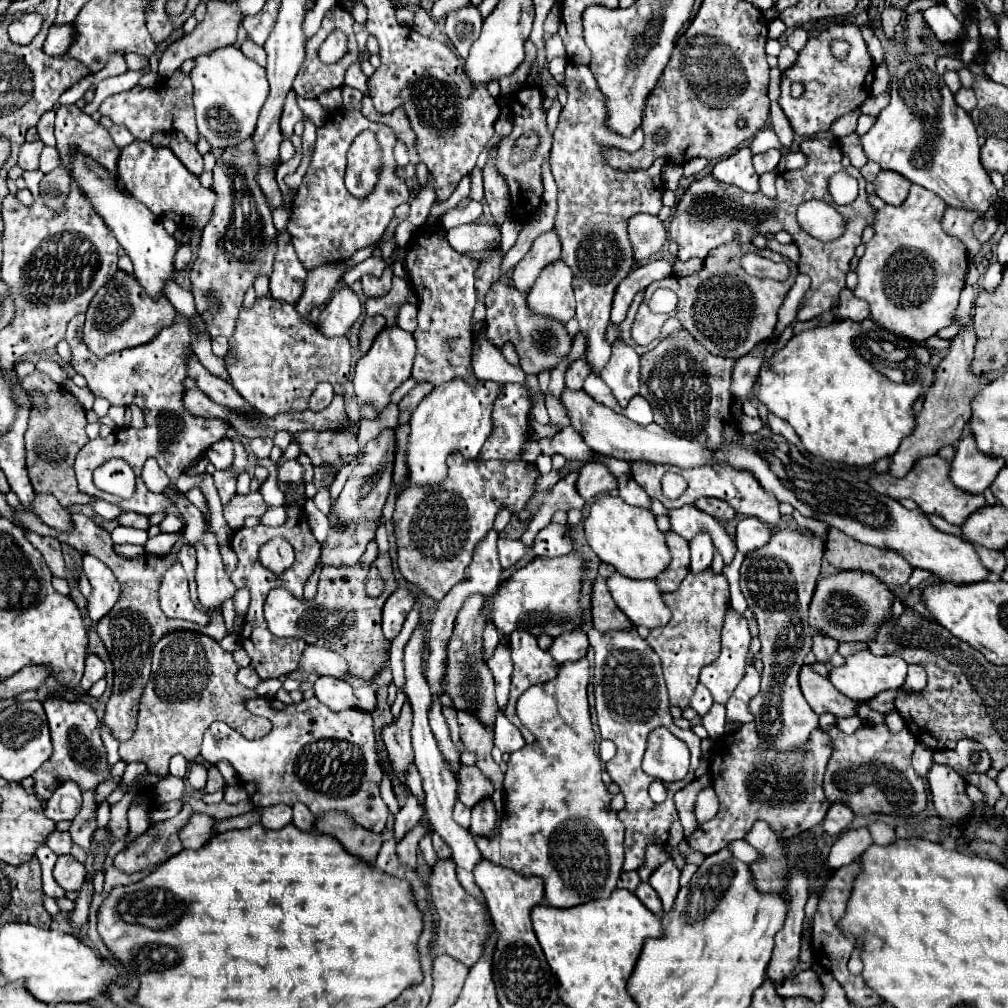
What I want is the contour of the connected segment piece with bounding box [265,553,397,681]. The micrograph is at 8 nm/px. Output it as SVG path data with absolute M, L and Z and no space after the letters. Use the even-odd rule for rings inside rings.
M381 553L371 565L353 565L353 567L327 565L321 571L315 599L295 599L287 595L279 601L277 607L269 611L269 615L265 603L265 619L269 623L271 633L277 637L285 635L285 621L289 621L289 635L299 633L297 637L305 639L305 643L327 647L343 655L349 663L349 671L355 677L373 681L373 677L383 669L383 663L387 661L389 647L391 647L391 641L387 641L381 631L381 609L387 597L397 589L397 585L395 585L389 553ZM371 565L377 567L385 577L385 591L377 599L365 595L365 577Z

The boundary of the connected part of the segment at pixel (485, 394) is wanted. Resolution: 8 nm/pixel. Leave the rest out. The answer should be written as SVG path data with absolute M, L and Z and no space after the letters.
M453 379L447 381L443 385L437 385L415 409L413 417L411 417L411 435L409 435L409 449L407 449L407 461L409 461L409 481L405 487L417 483L417 485L431 485L431 483L439 483L443 481L443 477L447 475L447 457L453 449L459 449L463 453L465 459L475 459L483 447L483 443L487 441L487 437L493 431L493 419L491 419L491 409L495 399L499 397L503 385L501 383L493 383L493 381L477 381L475 385L465 383L463 379Z

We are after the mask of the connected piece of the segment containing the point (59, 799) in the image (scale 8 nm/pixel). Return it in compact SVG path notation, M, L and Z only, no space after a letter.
M65 781L47 801L45 805L45 817L51 821L73 821L77 813L81 811L81 791L73 781Z

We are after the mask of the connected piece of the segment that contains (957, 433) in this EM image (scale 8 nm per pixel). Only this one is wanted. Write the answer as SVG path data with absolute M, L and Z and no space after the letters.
M967 323L967 325L963 325L963 331L957 337L951 339L951 349L943 357L941 365L935 371L935 383L931 385L931 389L925 395L923 409L917 415L917 427L915 427L913 435L907 437L907 439L903 439L901 447L897 449L897 453L891 457L889 473L893 477L897 477L897 479L905 477L907 471L913 469L915 461L919 461L919 457L935 455L941 447L953 445L955 441L961 439L961 433L963 433L965 425L971 419L971 401L979 395L979 391L987 383L991 383L985 375L975 375L971 371L973 345L975 345L973 323Z

